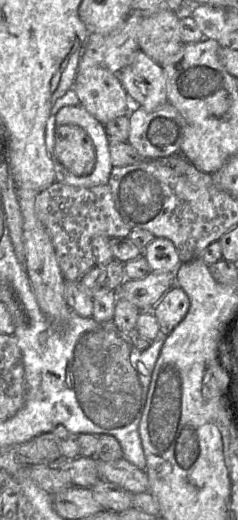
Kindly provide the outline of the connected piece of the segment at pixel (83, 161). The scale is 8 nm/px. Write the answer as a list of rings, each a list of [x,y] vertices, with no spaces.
[[[75,125],[56,126],[54,157],[75,176],[92,173],[96,162],[95,148],[87,133]]]

